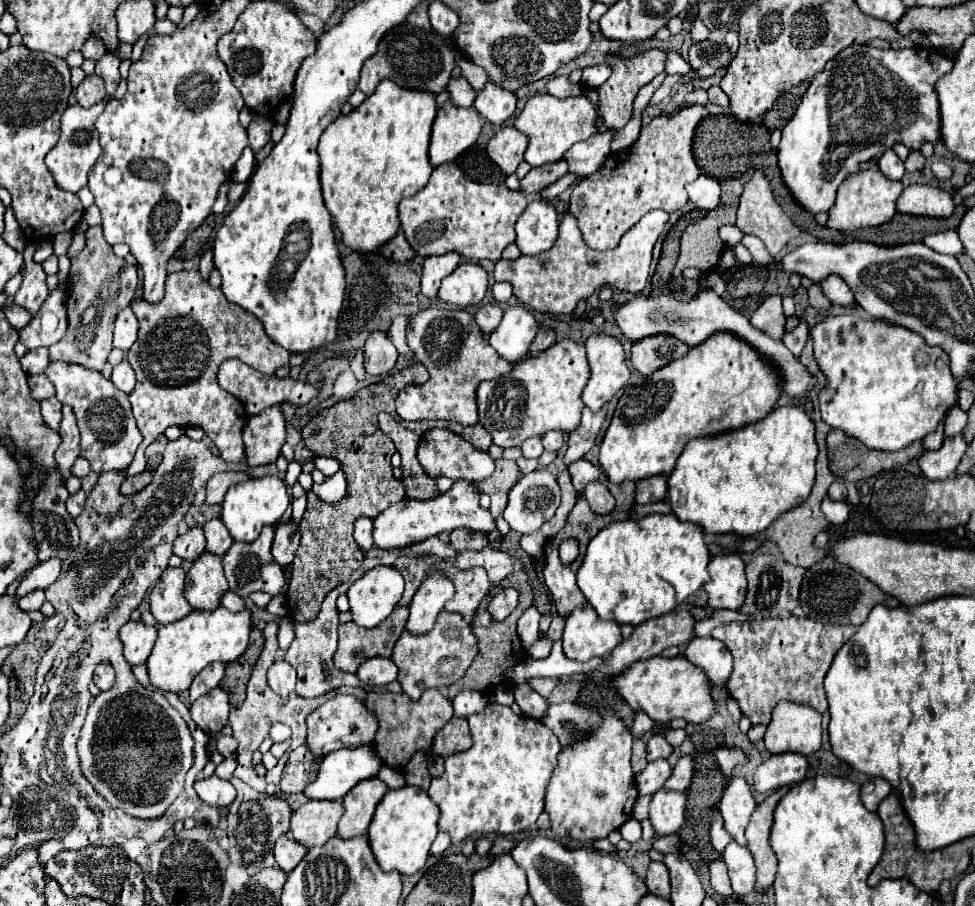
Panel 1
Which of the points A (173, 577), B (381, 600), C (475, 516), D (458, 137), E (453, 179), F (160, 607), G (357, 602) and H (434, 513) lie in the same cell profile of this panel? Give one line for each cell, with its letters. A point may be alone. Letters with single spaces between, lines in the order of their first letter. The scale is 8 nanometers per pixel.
A F
B G
C H
D
E

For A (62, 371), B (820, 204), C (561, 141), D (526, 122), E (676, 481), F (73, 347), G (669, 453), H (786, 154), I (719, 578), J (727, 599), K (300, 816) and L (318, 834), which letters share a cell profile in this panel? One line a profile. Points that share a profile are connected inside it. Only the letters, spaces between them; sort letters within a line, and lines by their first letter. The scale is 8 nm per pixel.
A
B H
C D
E
F
G
I J
K L

